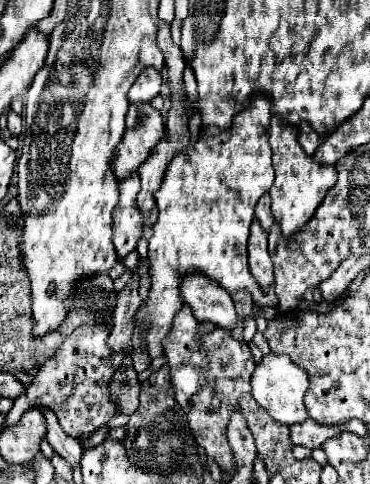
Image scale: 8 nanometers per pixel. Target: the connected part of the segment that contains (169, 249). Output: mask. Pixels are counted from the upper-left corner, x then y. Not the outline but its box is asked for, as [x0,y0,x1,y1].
[135,93,279,359]

